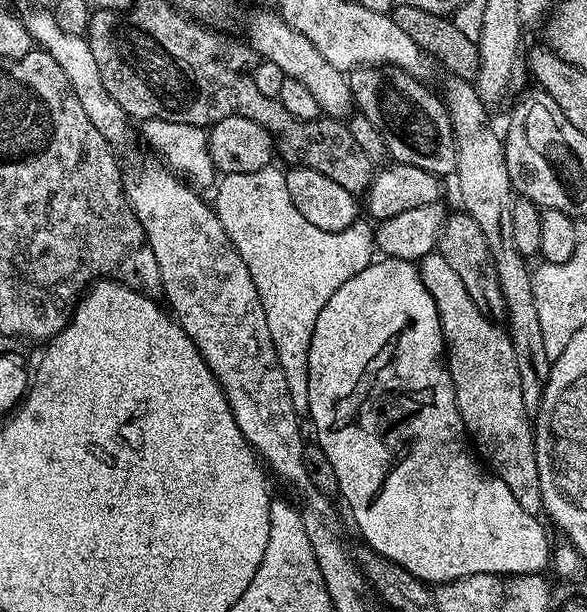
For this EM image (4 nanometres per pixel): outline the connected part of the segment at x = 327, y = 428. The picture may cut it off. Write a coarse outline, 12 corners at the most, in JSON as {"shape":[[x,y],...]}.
{"shape":[[414,263],[351,276],[307,418],[360,541],[426,584],[541,574],[471,449]]}

